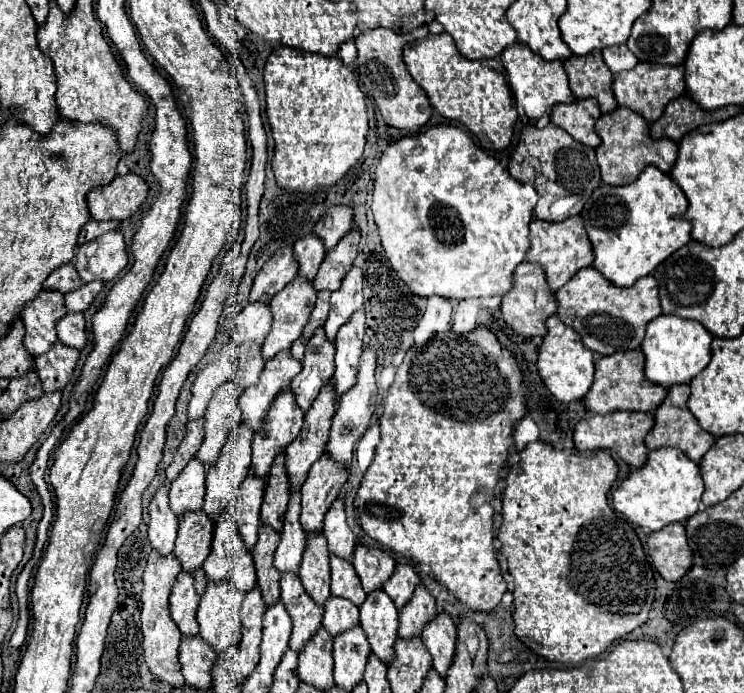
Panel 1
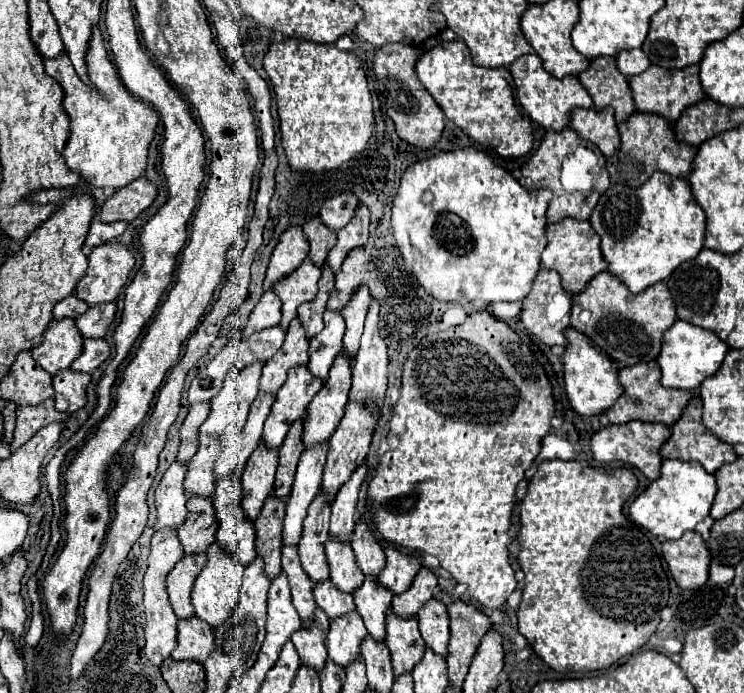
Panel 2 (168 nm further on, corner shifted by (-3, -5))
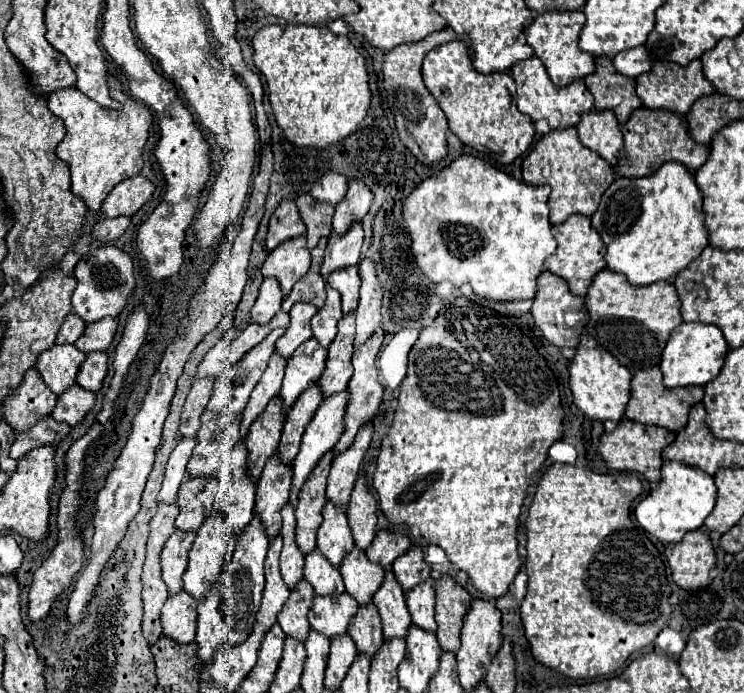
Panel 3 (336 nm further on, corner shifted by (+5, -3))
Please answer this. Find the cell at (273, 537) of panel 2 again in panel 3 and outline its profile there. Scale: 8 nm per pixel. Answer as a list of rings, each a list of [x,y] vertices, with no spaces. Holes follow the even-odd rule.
[[[277,452],[263,468],[263,474],[257,482],[257,498],[255,498],[255,512],[259,512],[267,536],[273,538],[281,530],[281,508],[289,502],[293,480],[293,466],[285,466]]]

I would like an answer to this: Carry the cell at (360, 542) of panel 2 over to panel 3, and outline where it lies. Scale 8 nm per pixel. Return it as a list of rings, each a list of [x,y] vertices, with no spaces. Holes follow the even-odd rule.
[[[359,472],[355,488],[351,492],[351,502],[347,506],[349,526],[355,538],[355,546],[365,550],[377,532],[377,502],[369,492],[365,472]]]

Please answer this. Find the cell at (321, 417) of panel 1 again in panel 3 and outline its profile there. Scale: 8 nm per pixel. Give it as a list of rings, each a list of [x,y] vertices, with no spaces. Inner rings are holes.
[[[349,312],[339,322],[339,332],[329,346],[327,368],[319,380],[325,398],[345,390],[349,378],[353,376],[353,366],[351,366],[353,338],[355,338],[355,312]]]

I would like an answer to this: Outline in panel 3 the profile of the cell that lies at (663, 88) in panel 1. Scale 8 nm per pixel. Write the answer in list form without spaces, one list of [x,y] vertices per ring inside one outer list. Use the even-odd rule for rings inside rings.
[[[693,60],[687,66],[679,66],[675,62],[655,62],[651,72],[641,74],[637,78],[637,94],[645,108],[653,108],[653,110],[663,108],[663,110],[671,110],[681,116],[685,116],[691,110],[691,106],[697,98],[701,98],[705,94],[713,94],[713,92],[715,92],[715,88],[713,88],[713,84],[709,84],[709,80],[705,80],[699,60]]]

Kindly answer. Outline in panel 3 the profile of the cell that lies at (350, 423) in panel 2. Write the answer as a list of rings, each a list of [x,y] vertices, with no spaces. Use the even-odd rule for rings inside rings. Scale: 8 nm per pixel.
[[[379,326],[373,334],[373,338],[369,338],[369,342],[363,342],[361,346],[355,346],[355,354],[353,354],[353,366],[355,366],[355,374],[349,382],[349,392],[351,392],[351,398],[349,398],[349,404],[347,404],[347,412],[345,412],[345,432],[341,436],[341,440],[335,444],[333,452],[335,456],[341,454],[345,448],[351,446],[357,430],[361,424],[365,424],[367,420],[371,420],[381,404],[381,396],[383,396],[383,384],[379,382],[379,376],[377,376],[377,368],[375,368],[375,358],[377,358],[377,352],[383,344],[383,328]]]

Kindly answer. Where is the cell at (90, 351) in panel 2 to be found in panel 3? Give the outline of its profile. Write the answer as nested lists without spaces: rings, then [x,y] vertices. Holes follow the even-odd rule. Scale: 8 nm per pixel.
[[[89,354],[77,374],[77,384],[83,390],[97,392],[107,376],[107,354]]]

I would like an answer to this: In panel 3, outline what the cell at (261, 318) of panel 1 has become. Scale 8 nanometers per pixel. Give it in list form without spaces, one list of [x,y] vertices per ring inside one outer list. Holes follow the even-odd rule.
[[[265,278],[265,282],[261,284],[257,302],[251,310],[251,320],[257,324],[267,324],[281,308],[281,286],[275,278]]]

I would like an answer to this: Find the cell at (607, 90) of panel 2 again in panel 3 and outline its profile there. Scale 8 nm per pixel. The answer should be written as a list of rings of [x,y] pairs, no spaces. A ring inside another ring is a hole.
[[[607,56],[597,58],[597,72],[585,78],[589,92],[595,96],[597,110],[613,110],[619,124],[625,124],[633,110],[641,108],[635,94],[635,80],[619,74]]]

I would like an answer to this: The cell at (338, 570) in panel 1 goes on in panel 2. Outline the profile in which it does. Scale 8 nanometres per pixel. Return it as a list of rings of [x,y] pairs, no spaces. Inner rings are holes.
[[[327,540],[325,554],[331,570],[331,582],[341,590],[353,594],[363,584],[363,572],[355,564],[353,550],[349,542],[339,540]]]

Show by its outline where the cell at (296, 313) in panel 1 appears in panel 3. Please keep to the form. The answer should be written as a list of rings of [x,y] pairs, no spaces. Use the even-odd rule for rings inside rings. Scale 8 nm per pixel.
[[[305,236],[289,238],[277,246],[277,250],[271,250],[265,264],[263,264],[263,276],[275,276],[281,282],[281,290],[287,296],[295,282],[299,282],[311,264],[311,256],[307,250]]]

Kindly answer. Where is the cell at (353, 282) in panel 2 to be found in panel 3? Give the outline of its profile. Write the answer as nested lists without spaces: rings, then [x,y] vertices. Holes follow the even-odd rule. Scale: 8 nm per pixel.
[[[353,222],[353,228],[349,228],[343,236],[331,234],[327,250],[325,250],[321,274],[327,278],[329,272],[333,272],[333,270],[355,266],[359,262],[361,244],[363,244],[361,222]]]

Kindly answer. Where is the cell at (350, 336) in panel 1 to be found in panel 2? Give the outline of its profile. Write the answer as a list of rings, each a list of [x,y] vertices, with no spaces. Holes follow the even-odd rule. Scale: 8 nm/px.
[[[363,284],[353,294],[351,302],[343,308],[343,318],[345,318],[345,324],[347,324],[345,338],[343,338],[343,354],[349,360],[355,360],[355,354],[357,354],[357,348],[359,348],[359,338],[361,338],[361,332],[363,332],[363,322],[365,322],[367,310],[369,310],[369,302],[371,302],[371,296],[367,292],[367,286]]]

